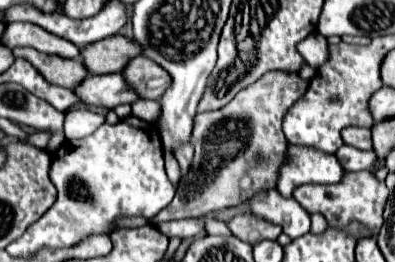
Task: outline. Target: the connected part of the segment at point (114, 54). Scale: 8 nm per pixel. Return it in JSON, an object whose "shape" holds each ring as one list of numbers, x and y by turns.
{"shape":[[118,36,118,48,84,48,82,58,86,62,86,68,92,74,114,74,122,72,126,64,142,54,138,44,134,44,132,38]]}

